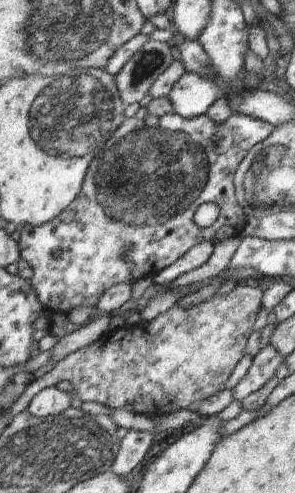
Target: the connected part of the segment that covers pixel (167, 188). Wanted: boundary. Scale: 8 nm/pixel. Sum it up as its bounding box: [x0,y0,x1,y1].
[19,113,274,315]

